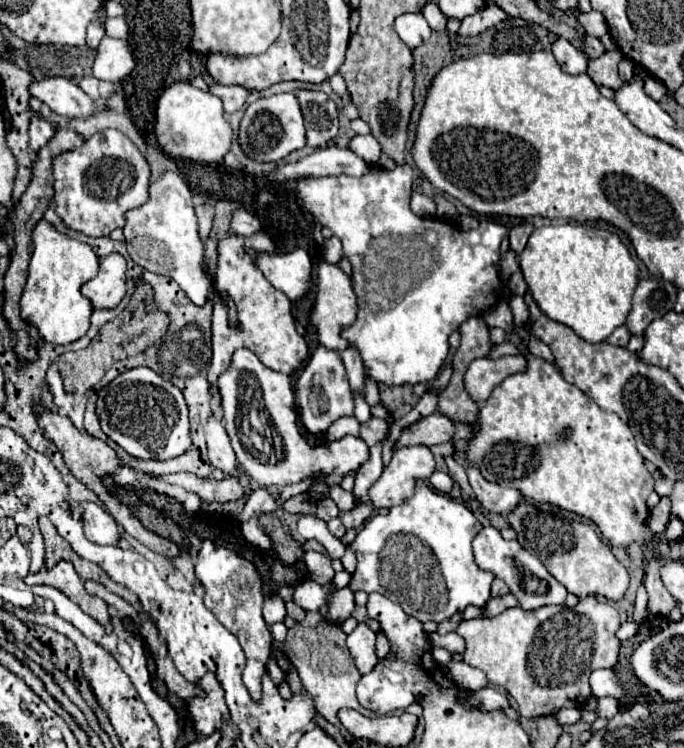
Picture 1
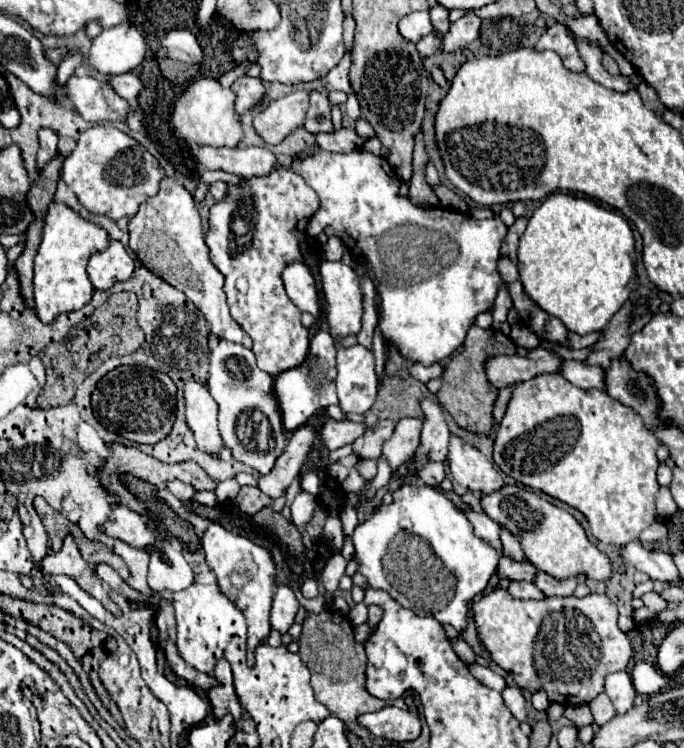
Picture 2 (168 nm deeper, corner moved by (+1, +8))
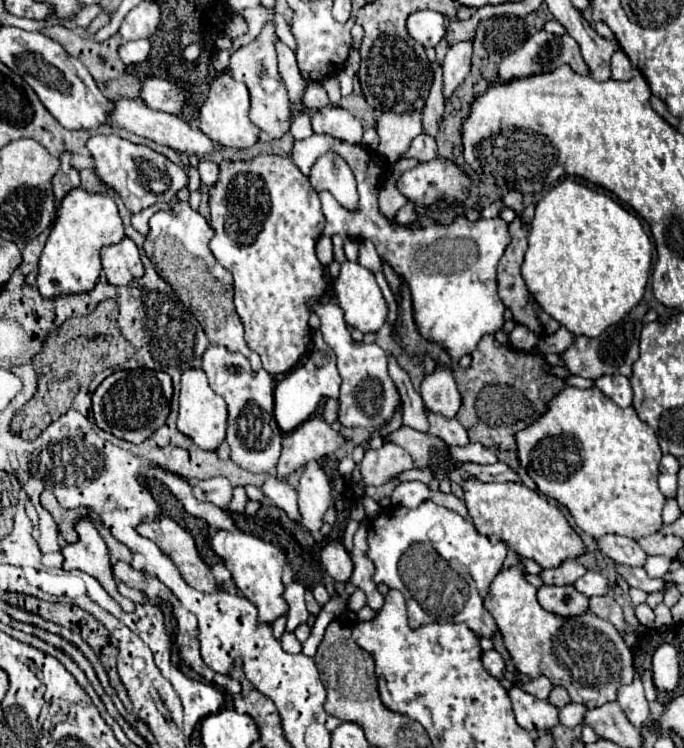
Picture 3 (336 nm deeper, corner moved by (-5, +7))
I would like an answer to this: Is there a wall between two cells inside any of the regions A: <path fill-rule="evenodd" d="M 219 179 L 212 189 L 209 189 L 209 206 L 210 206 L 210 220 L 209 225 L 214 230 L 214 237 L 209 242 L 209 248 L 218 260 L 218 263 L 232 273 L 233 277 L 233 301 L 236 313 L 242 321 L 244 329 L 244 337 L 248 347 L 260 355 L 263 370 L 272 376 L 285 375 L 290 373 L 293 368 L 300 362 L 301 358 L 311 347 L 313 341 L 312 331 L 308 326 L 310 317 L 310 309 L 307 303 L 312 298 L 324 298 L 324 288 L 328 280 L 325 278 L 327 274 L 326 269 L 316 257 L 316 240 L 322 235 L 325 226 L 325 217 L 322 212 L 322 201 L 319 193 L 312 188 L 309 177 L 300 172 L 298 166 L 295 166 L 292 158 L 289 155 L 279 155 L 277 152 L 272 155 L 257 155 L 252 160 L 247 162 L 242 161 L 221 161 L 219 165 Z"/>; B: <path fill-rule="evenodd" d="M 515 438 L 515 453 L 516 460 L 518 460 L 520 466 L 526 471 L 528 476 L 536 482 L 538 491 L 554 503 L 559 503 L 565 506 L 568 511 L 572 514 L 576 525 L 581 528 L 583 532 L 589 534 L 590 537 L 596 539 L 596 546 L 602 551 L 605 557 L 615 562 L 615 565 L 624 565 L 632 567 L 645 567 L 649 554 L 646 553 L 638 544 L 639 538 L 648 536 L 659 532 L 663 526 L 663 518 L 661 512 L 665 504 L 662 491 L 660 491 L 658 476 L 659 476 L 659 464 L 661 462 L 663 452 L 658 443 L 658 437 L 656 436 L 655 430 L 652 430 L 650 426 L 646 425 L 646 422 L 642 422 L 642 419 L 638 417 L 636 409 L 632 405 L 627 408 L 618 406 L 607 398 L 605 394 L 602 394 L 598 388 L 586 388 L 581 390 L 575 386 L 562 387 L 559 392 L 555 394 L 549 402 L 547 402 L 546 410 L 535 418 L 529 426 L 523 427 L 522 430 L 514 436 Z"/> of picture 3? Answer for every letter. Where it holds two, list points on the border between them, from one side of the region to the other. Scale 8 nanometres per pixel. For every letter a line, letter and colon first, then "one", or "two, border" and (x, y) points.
A: one
B: two, border (596, 540), (606, 534), (615, 533), (632, 537), (636, 541)

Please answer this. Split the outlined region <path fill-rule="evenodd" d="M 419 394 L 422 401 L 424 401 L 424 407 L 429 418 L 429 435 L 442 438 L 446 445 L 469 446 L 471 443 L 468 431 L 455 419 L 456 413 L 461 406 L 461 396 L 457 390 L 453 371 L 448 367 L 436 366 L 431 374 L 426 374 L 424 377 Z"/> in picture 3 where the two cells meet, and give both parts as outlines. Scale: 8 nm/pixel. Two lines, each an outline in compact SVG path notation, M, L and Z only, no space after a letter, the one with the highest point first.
M436 366L431 374L424 377L419 394L427 412L447 420L455 419L461 406L461 396L451 369Z
M427 412L429 435L442 438L446 445L469 446L470 440L466 428L456 419L447 420L438 414Z

